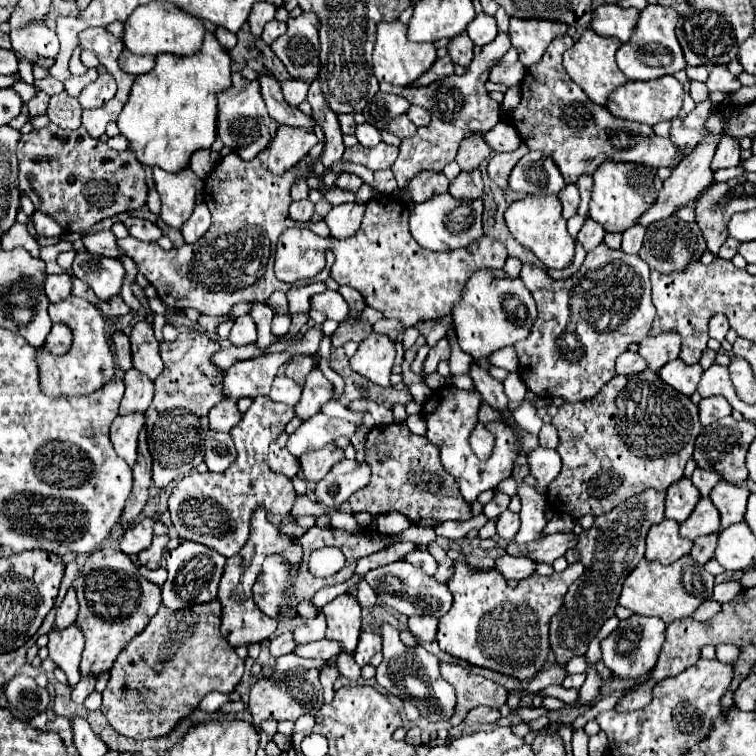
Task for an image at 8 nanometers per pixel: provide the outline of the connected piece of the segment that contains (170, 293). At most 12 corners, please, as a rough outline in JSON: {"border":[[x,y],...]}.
{"border":[[267,151],[229,153],[205,179],[213,223],[163,251],[117,245],[171,309],[227,315],[289,283],[273,273],[289,189]]}

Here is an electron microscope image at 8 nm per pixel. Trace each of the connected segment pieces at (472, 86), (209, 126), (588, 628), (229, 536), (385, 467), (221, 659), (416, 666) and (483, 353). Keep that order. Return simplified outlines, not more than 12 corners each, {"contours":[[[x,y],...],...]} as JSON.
{"contours":[[[509,33],[483,45],[463,75],[419,89],[391,87],[431,113],[391,165],[401,189],[441,173],[465,137],[501,119],[487,95]],[[207,31],[157,55],[117,127],[141,165],[179,173],[217,139],[231,57]],[[647,489],[579,535],[585,573],[551,621],[559,667],[615,615],[623,581],[663,521]],[[255,397],[229,431],[223,473],[193,471],[169,497],[173,529],[233,557],[251,515],[289,515],[291,479],[267,449],[293,407]],[[405,423],[373,427],[355,513],[413,525],[471,519],[439,449]],[[221,603],[163,605],[115,659],[101,711],[167,735],[243,659]],[[383,625],[379,685],[427,721],[449,721],[455,689],[423,647]],[[477,269],[453,307],[459,345],[487,357],[531,333],[519,277]]]}

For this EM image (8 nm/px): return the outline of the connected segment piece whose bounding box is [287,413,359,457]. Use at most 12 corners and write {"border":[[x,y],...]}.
{"border":[[317,413],[289,437],[295,457],[323,449],[359,425]]}

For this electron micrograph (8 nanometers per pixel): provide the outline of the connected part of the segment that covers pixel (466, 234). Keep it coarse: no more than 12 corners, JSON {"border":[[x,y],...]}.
{"border":[[441,193],[411,209],[411,235],[429,251],[483,235],[483,201]]}

